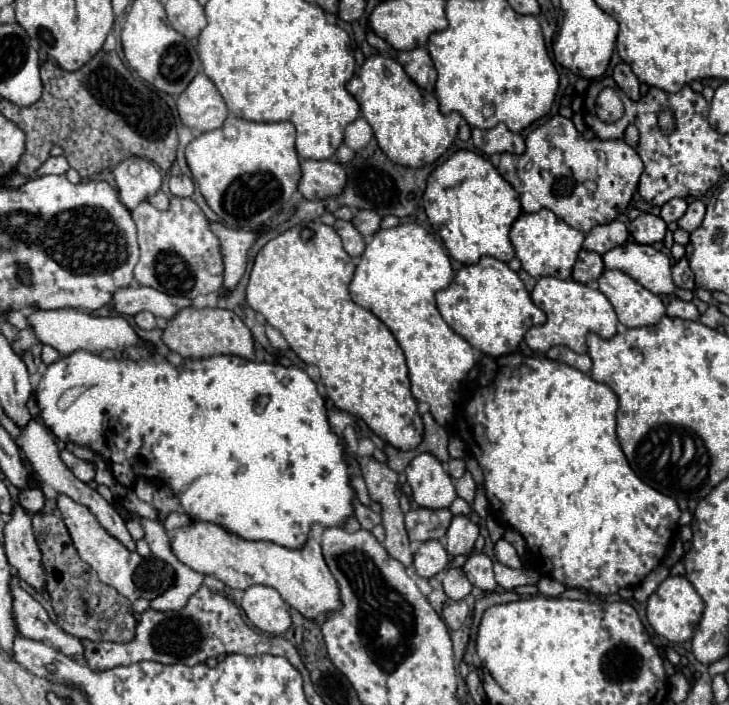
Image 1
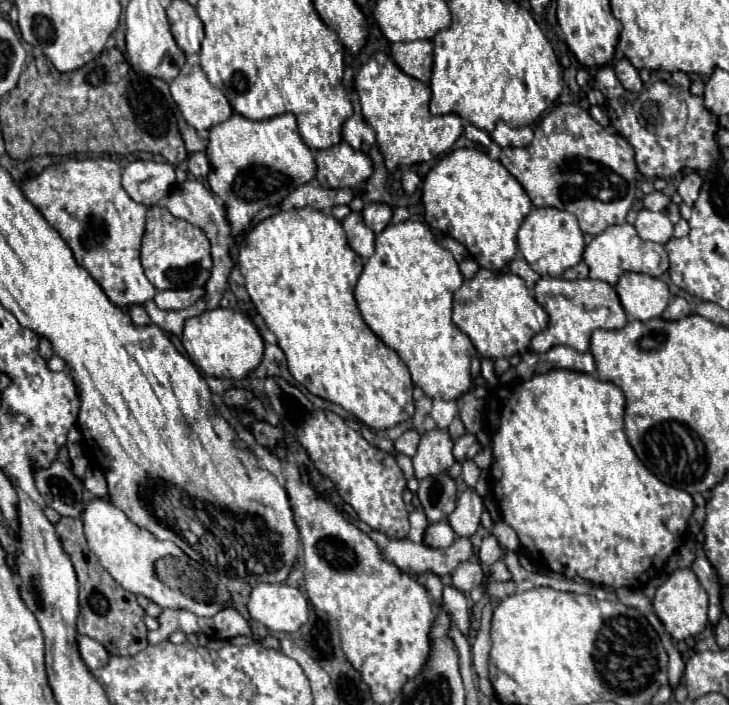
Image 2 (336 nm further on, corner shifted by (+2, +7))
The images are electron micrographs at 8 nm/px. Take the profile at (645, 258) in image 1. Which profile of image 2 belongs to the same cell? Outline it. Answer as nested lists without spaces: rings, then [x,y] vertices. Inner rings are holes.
[[[629,223],[613,225],[609,229],[605,229],[601,235],[595,235],[593,241],[585,247],[583,261],[589,267],[589,277],[591,279],[605,281],[609,285],[617,285],[617,281],[623,275],[623,271],[627,271],[627,273],[629,271],[649,273],[653,277],[661,277],[669,269],[669,261],[667,261],[665,249],[661,245],[657,245],[657,243],[641,241],[641,237],[637,235],[635,227],[629,225]]]

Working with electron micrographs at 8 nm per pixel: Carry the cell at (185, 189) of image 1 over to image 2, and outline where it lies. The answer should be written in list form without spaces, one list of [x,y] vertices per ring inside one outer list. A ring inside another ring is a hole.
[[[199,151],[199,153],[191,153],[189,155],[189,173],[193,175],[193,177],[205,177],[207,173],[209,173],[209,169],[211,169],[211,165],[209,165],[209,159],[207,159],[207,153],[205,151]]]

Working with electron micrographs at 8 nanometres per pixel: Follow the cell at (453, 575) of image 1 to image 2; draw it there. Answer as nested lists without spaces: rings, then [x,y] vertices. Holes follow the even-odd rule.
[[[463,561],[453,573],[453,587],[457,587],[463,593],[469,593],[471,589],[479,587],[483,583],[483,569],[477,561]]]

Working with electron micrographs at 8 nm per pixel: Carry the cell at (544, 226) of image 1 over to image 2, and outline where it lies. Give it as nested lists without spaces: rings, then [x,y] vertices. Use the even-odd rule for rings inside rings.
[[[553,207],[533,209],[523,221],[517,241],[519,241],[519,251],[525,257],[525,261],[541,277],[561,277],[565,269],[581,261],[583,249],[585,249],[585,241],[583,241],[583,233],[579,229],[577,217],[569,211],[561,211]]]

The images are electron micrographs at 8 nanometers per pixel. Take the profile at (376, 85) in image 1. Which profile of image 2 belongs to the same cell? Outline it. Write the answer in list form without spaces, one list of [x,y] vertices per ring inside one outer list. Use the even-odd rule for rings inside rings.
[[[383,51],[375,53],[365,65],[361,65],[355,79],[355,89],[359,93],[363,117],[375,129],[377,145],[385,157],[387,169],[429,161],[449,151],[463,133],[461,117],[457,115],[435,117],[429,113],[431,99],[429,85],[403,73],[395,65],[395,61]]]

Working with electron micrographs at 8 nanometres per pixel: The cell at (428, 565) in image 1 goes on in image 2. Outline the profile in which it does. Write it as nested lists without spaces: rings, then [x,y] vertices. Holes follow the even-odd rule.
[[[437,521],[431,523],[425,531],[424,543],[429,547],[449,547],[455,539],[455,533],[449,525],[449,521]]]

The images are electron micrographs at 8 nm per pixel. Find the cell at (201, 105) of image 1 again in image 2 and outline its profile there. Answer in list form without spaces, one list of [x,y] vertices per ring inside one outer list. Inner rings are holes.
[[[185,63],[181,73],[171,81],[171,93],[183,119],[197,131],[209,131],[211,127],[227,121],[233,115],[233,107],[229,105],[227,97],[207,81],[203,69],[197,63]]]

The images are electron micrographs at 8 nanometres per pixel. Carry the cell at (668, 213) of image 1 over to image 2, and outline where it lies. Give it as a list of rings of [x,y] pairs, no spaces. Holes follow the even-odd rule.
[[[655,191],[655,193],[643,197],[643,207],[649,211],[667,211],[669,203],[671,203],[671,199],[661,191]]]

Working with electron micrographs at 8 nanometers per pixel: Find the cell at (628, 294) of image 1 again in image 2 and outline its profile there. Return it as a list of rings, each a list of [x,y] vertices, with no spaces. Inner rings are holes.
[[[625,273],[615,289],[625,313],[643,323],[661,317],[671,301],[667,283],[647,273]]]

